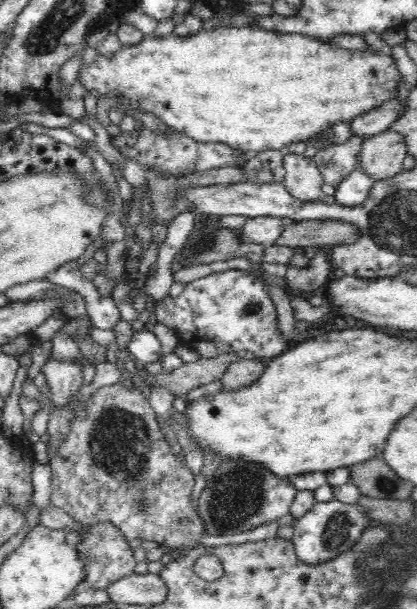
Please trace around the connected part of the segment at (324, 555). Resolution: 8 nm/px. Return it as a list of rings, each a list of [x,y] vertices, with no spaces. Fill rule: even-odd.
[[[337,499],[330,500],[330,502],[318,502],[311,511],[305,513],[295,522],[292,541],[294,542],[296,557],[305,564],[321,564],[321,562],[333,560],[341,552],[347,552],[347,549],[355,546],[366,526],[366,515],[356,504],[343,504]]]

